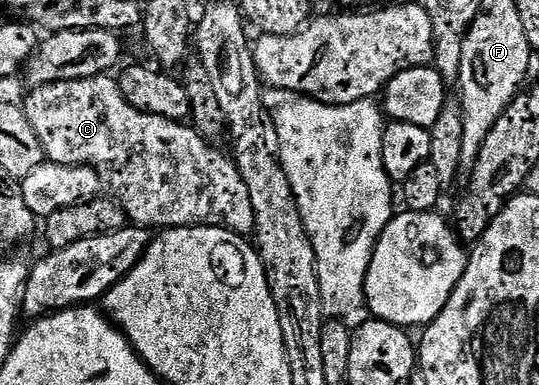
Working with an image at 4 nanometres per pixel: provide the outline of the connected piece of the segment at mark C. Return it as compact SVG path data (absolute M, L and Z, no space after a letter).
M101 74L88 80L68 80L67 82L57 82L56 84L44 84L33 87L29 91L24 109L28 116L28 124L36 132L40 144L44 148L47 159L61 166L90 166L98 173L98 179L102 185L105 197L111 198L119 208L126 213L127 219L133 225L143 228L173 228L176 226L225 226L227 230L234 231L235 234L250 236L254 233L254 212L252 210L252 196L248 194L248 184L244 184L244 176L240 176L238 165L233 157L222 150L217 150L214 146L209 146L192 127L186 126L185 121L165 118L164 116L152 116L132 108L128 100L120 92L117 81L113 77Z

